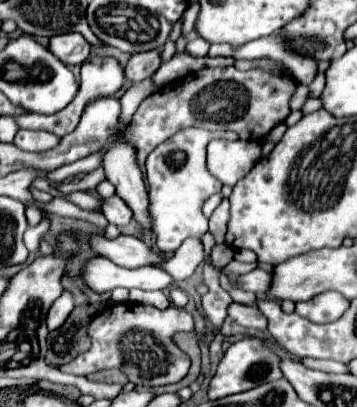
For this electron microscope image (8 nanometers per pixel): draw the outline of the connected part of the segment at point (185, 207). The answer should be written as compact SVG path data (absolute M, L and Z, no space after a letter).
M185 128L159 144L145 162L147 190L151 200L153 234L159 252L175 252L189 236L201 238L207 232L207 218L201 212L201 204L221 190L221 182L207 172L207 144L215 138L237 140L235 132L207 132L203 128Z

